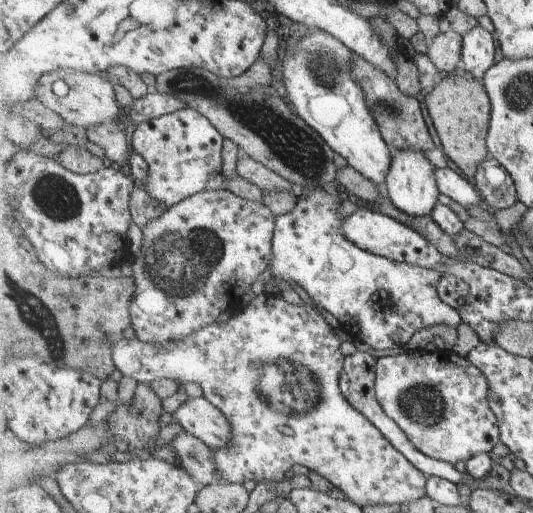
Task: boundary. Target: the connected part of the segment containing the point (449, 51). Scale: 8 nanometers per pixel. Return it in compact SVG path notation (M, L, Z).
M440 32L428 46L427 55L440 71L452 72L462 66L463 37L458 32Z

